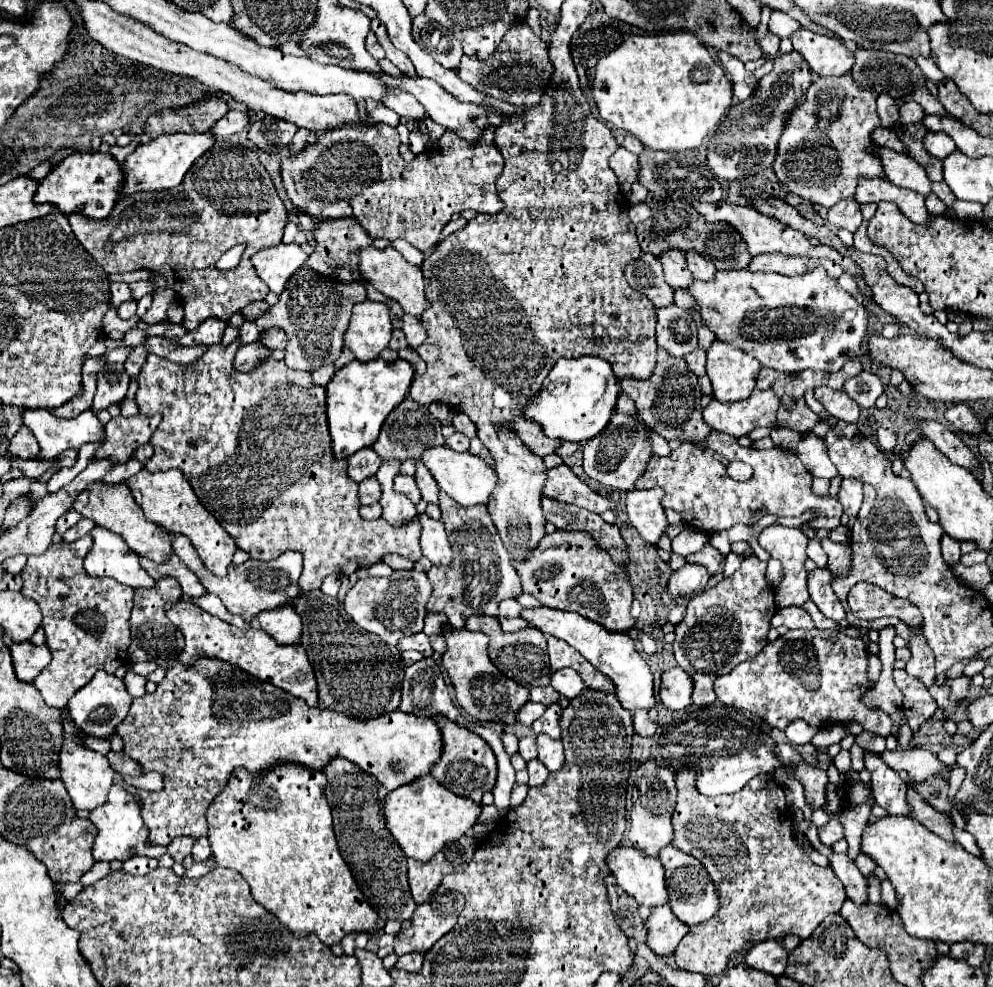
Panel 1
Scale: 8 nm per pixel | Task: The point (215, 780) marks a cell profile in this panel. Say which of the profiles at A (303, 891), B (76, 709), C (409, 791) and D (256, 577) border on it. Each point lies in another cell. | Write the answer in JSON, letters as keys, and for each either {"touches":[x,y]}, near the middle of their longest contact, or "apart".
{"A":{"touches":[253,773]},"B":{"touches":[126,716]},"C":{"touches":[409,782]},"D":"apart"}

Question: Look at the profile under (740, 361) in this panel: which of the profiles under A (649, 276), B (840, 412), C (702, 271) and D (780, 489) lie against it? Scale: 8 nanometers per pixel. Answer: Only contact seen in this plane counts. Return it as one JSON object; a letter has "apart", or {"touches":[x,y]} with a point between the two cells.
{"A":"apart","B":"apart","C":"apart","D":"apart"}

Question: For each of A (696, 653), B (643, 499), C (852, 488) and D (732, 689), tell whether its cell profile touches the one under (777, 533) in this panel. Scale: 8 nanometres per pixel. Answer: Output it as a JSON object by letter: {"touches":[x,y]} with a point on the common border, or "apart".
{"A":{"touches":[774,599]},"B":"apart","C":"apart","D":{"touches":[825,629]}}

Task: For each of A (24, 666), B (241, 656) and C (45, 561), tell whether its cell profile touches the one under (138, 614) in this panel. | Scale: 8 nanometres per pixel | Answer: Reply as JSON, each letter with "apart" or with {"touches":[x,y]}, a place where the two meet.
{"A":"apart","B":{"touches":[175,625]},"C":{"touches":[130,627]}}

